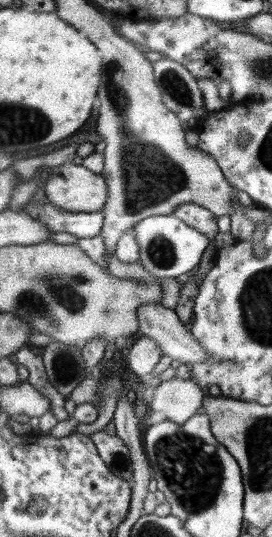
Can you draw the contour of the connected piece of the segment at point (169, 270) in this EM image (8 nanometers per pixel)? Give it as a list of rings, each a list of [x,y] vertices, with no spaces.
[[[173,214],[154,215],[138,221],[134,225],[134,238],[139,246],[140,264],[159,279],[177,278],[187,271],[192,271],[211,242],[205,234],[189,227]]]

